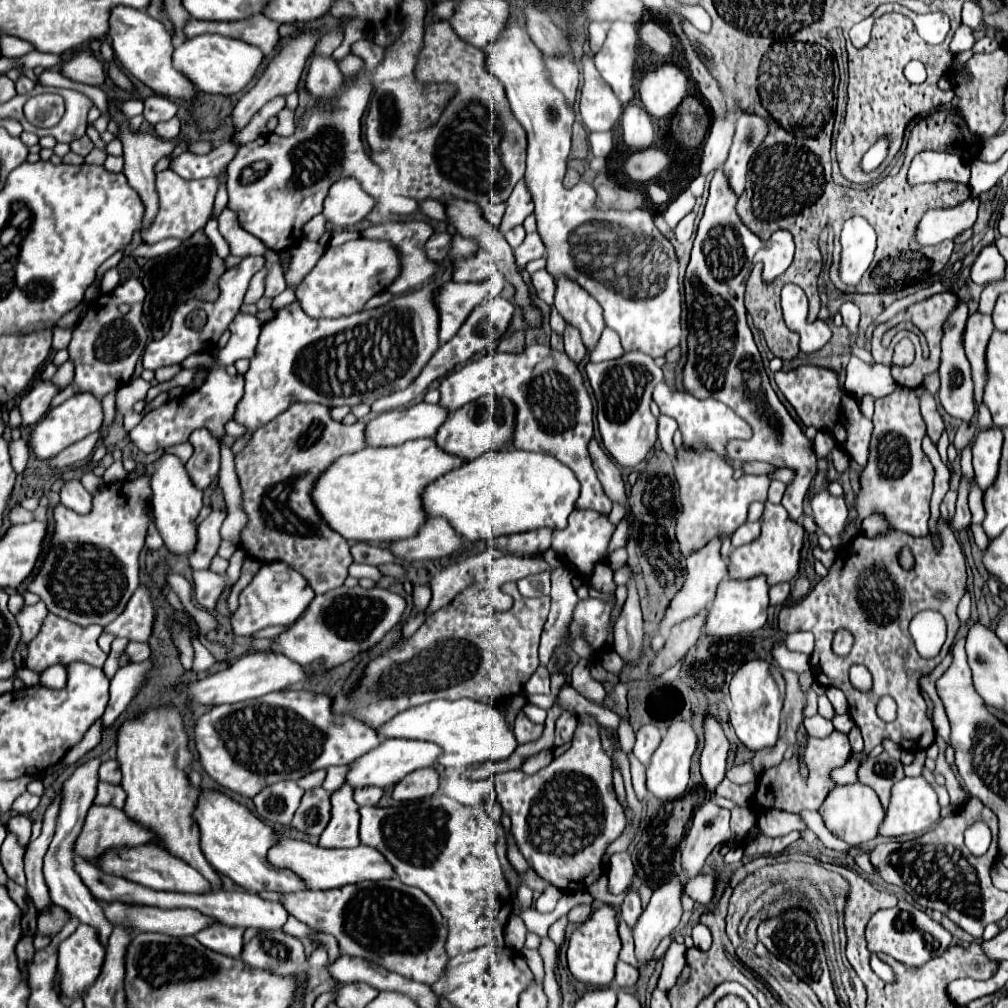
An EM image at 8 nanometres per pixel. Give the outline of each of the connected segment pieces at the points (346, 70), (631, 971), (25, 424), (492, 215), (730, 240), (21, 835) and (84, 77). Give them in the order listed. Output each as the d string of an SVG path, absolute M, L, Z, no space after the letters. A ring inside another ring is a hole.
M347 54L347 56L339 62L339 68L341 68L341 72L343 72L345 76L351 76L351 74L355 74L355 72L359 70L359 64L363 64L359 56L355 56L355 54Z
M617 962L617 974L615 974L615 980L621 988L631 988L637 984L639 980L639 970L625 964L625 962Z
M39 382L35 384L19 402L19 412L21 412L21 428L31 428L43 414L47 414L51 398L59 390L51 382Z
M487 204L487 206L483 208L483 218L485 218L491 226L499 226L503 214L505 214L505 204Z
M717 170L713 180L711 180L711 190L709 190L709 198L707 198L707 204L705 204L705 212L703 212L703 218L701 218L699 228L697 228L689 266L685 270L685 304L687 304L687 330L689 330L689 334L687 334L687 362L683 366L683 388L685 388L685 392L689 392L695 398L715 398L715 400L727 404L735 414L739 414L753 428L751 440L727 442L727 458L729 460L739 460L739 462L759 460L759 462L769 462L777 468L787 466L787 468L793 468L797 472L793 484L787 486L781 504L785 506L787 514L793 520L799 520L799 516L803 514L803 500L807 496L807 490L811 486L813 476L817 474L817 458L815 458L815 452L813 452L813 442L803 434L803 430L791 418L791 414L787 414L783 410L781 400L777 398L775 390L771 388L769 376L763 370L763 358L761 358L761 354L759 354L759 350L753 342L753 334L747 326L745 308L743 308L745 282L747 282L747 274L751 272L753 264L755 262L769 262L769 260L775 260L775 258L781 256L781 266L785 270L793 260L795 246L793 246L793 238L787 230L777 230L767 242L759 240L739 220L739 216L735 212L735 204L737 204L737 196L729 188L723 172ZM695 278L699 278L703 292L697 292L697 286L693 282Z
M17 814L17 816L9 818L7 824L5 824L5 830L11 832L11 834L15 834L15 836L19 838L19 844L27 850L27 846L29 846L29 836L31 836L31 820L29 820L27 816Z
M77 52L73 54L69 60L65 60L59 68L59 72L79 84L87 84L87 86L101 86L107 78L107 70L103 66L103 62L91 54L91 52Z

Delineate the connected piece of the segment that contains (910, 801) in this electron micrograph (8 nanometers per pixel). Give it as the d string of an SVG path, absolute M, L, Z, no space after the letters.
M903 778L899 782L895 782L895 786L891 788L891 804L885 810L885 818L883 818L883 826L879 828L879 834L885 838L899 838L899 836L921 836L927 830L931 830L931 826L939 820L939 802L937 802L937 794L935 790L921 778Z

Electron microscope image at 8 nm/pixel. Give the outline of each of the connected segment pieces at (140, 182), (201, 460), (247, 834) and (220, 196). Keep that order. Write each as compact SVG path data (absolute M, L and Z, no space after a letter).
M115 106L111 108L111 112L113 112L113 120L121 122L121 136L119 136L119 140L123 142L123 150L125 150L125 154L123 154L123 158L125 158L125 170L123 170L123 174L127 176L129 184L139 192L139 196L143 198L143 202L145 202L143 226L149 226L151 220L155 218L157 206L159 206L159 204L157 204L157 194L155 194L155 172L153 172L153 166L157 164L159 158L171 154L177 144L175 144L175 140L161 140L161 138L157 138L157 136L149 136L149 134L141 134L141 132L135 132L135 134L133 134L133 132L129 130L129 122L117 112Z
M195 430L189 436L189 442L193 444L193 456L189 458L187 474L191 482L199 490L207 488L219 474L219 440L209 434L209 430Z
M203 790L197 798L197 806L193 810L193 820L201 832L201 850L207 862L221 874L229 876L235 884L249 892L297 892L303 890L303 882L291 874L289 870L277 870L267 862L267 852L275 844L277 834L273 828L263 824L257 816L249 812L249 808L233 802L229 796L217 790Z
M223 181L217 191L215 196L215 201L213 205L213 218L217 219L219 214L222 212L223 208L227 206L228 195L226 190L226 181Z

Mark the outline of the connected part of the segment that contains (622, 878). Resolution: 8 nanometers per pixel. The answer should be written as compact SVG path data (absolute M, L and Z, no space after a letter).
M629 852L613 854L609 860L609 872L607 872L609 892L623 894L631 882L631 876L633 876L633 862L629 858Z

